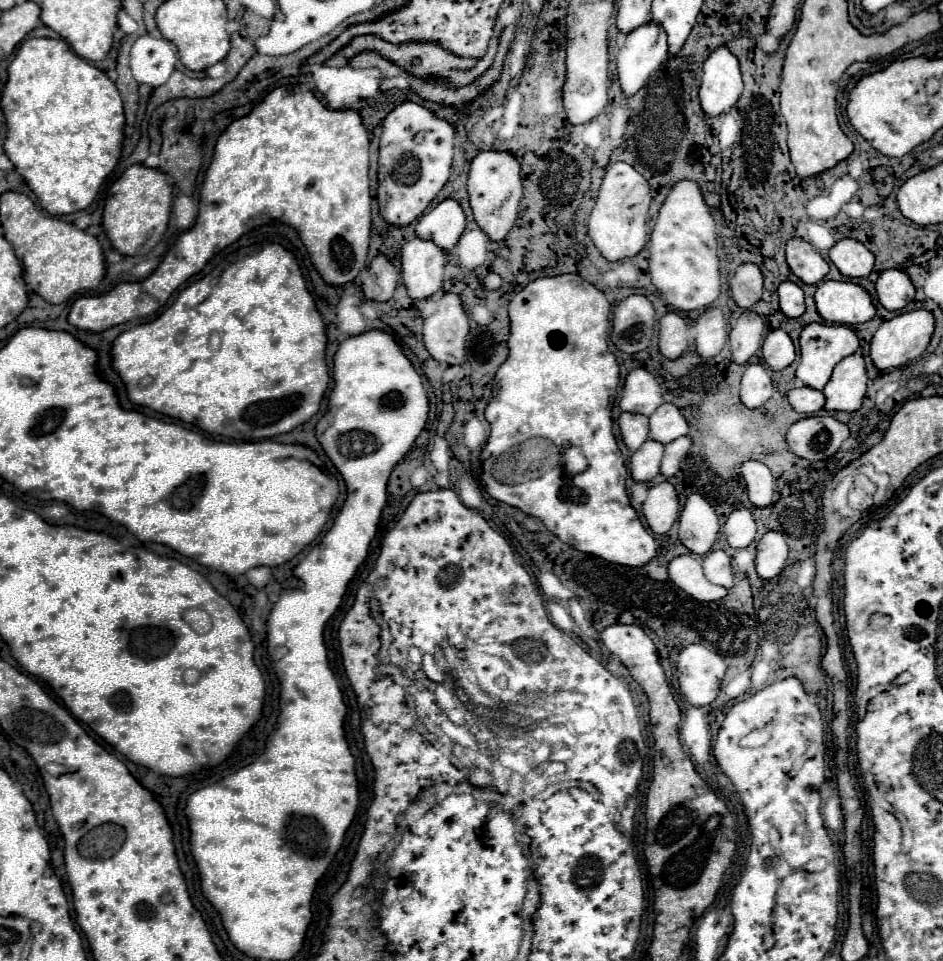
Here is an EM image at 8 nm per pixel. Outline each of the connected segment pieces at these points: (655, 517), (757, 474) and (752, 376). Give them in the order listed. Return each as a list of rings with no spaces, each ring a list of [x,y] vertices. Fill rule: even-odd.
[[[661,482],[661,484],[653,486],[653,488],[649,488],[647,500],[643,502],[643,516],[647,520],[647,526],[655,534],[665,534],[673,526],[673,522],[679,516],[679,500],[677,500],[677,492],[675,492],[675,488],[673,488],[671,482]]]
[[[749,460],[741,466],[741,474],[747,482],[747,492],[749,492],[751,504],[755,508],[767,508],[771,504],[773,486],[775,486],[771,470],[761,462]]]
[[[749,364],[739,390],[741,402],[747,408],[759,408],[773,396],[773,382],[767,374],[767,368],[761,364]]]

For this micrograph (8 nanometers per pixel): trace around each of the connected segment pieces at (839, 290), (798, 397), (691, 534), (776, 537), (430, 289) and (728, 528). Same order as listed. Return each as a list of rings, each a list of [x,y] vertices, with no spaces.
[[[821,282],[815,292],[815,304],[829,324],[861,324],[875,316],[871,296],[853,282]]]
[[[799,386],[799,388],[793,388],[789,394],[789,404],[795,412],[801,412],[801,414],[813,414],[813,412],[819,412],[825,404],[825,396],[823,392],[819,390],[813,390],[809,386]]]
[[[689,494],[679,516],[679,540],[693,554],[707,554],[717,540],[719,518],[701,494]]]
[[[767,532],[757,542],[757,556],[755,556],[757,576],[763,580],[771,580],[785,568],[785,564],[787,564],[785,536],[779,532]]]
[[[409,240],[401,250],[401,278],[413,300],[437,294],[443,286],[445,252],[427,240]]]
[[[735,510],[725,522],[725,536],[731,548],[747,548],[757,536],[757,524],[749,510]]]

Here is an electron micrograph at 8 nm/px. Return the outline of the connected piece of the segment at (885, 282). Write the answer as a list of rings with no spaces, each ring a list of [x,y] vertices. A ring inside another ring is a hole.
[[[885,270],[879,274],[875,282],[877,298],[883,308],[895,312],[903,310],[915,296],[915,288],[909,280],[909,276],[901,270]]]

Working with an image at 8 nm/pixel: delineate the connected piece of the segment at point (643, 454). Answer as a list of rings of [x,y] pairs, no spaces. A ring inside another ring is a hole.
[[[647,440],[631,456],[631,476],[635,482],[649,482],[659,474],[659,464],[663,456],[663,444]]]

